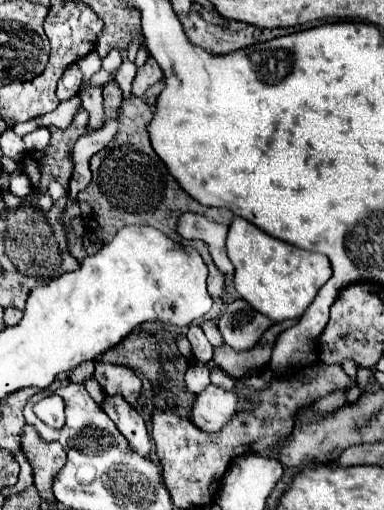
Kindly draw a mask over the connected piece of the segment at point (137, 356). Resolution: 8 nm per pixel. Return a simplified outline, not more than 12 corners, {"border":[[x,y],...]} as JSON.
{"border":[[133,331],[101,361],[161,377],[153,335]]}

